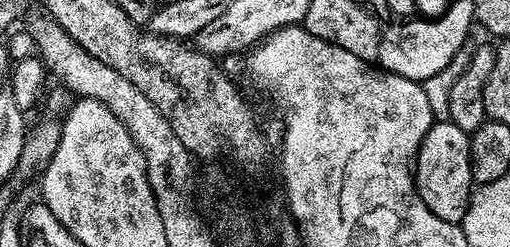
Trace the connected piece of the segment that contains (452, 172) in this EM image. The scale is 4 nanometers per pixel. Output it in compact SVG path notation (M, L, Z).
M435 121L418 150L414 183L420 200L424 200L424 204L428 204L428 208L440 216L440 220L461 223L462 217L468 212L470 196L476 186L470 163L470 135L456 128L452 121Z

